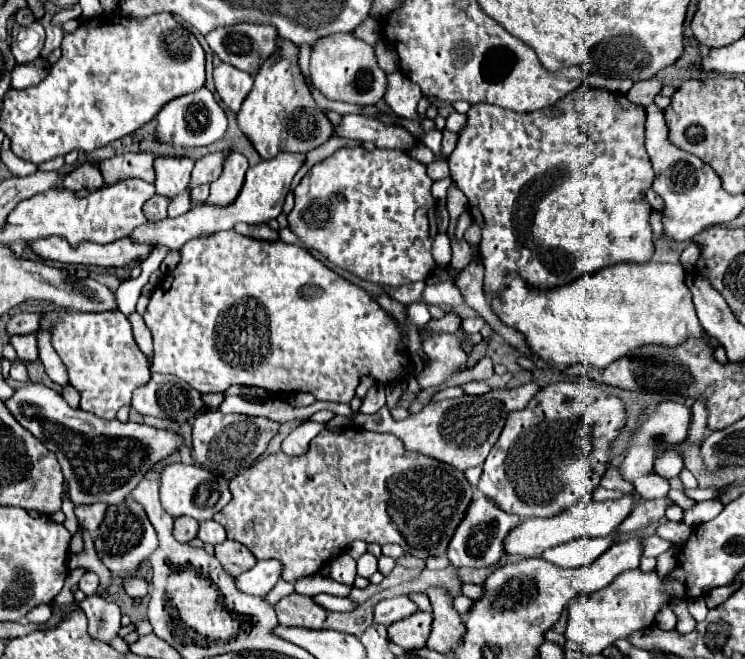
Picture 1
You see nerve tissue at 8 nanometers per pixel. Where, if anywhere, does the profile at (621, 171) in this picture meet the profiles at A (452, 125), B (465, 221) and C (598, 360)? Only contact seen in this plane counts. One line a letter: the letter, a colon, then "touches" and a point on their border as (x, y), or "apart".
A: touches (466, 123)
B: touches (471, 215)
C: touches (565, 284)

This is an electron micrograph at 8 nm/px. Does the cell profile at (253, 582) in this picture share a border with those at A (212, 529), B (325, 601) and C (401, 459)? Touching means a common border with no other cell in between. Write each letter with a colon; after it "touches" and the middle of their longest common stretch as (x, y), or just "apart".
A: apart
B: apart
C: touches (279, 560)

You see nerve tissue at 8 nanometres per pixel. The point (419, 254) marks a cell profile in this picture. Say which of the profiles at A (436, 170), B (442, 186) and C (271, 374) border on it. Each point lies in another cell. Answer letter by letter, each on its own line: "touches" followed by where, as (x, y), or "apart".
A: touches (427, 174)
B: touches (432, 194)
C: touches (304, 245)

